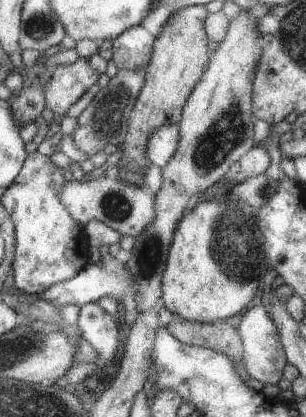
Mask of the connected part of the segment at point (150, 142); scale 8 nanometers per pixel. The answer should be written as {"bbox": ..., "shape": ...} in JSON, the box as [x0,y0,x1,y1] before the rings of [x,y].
{"bbox":[144,123,178,168],"shape":[[[178,123],[160,126],[148,136],[144,154],[150,163],[162,168],[170,160],[178,144]]]}

